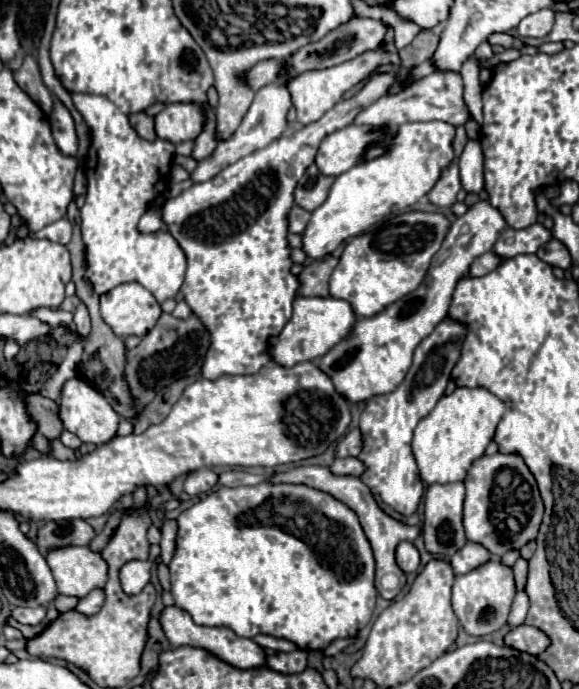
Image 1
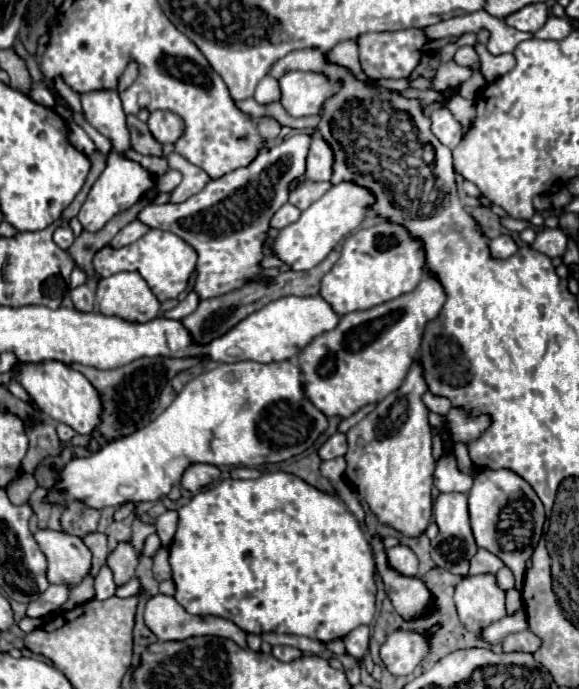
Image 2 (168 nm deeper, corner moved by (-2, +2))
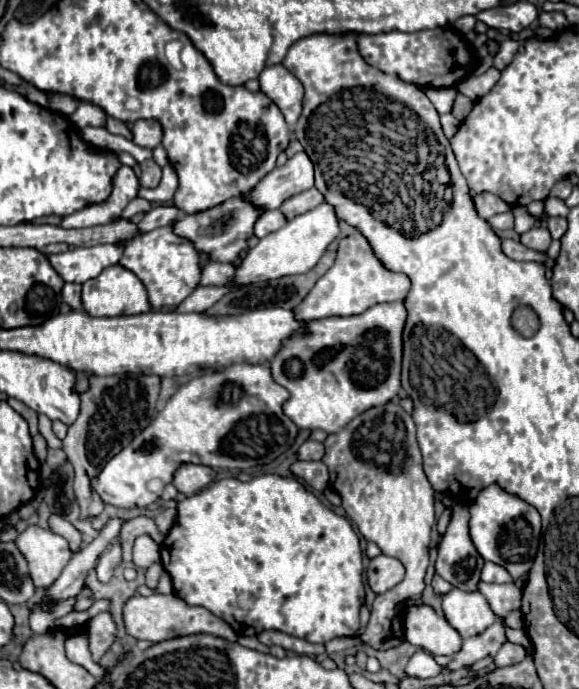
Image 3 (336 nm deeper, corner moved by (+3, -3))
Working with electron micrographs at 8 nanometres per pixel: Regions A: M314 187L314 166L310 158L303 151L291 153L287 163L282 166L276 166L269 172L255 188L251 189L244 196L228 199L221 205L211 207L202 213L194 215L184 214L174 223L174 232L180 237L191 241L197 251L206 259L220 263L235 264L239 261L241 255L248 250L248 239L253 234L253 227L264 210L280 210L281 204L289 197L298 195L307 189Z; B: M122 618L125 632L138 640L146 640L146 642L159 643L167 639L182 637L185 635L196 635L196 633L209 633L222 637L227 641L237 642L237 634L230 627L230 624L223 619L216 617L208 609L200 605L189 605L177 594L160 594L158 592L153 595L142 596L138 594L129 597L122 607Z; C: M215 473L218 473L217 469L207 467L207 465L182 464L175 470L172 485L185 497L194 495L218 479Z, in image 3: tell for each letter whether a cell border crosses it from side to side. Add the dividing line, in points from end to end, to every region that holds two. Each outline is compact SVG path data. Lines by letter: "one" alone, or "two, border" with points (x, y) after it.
A: two, border (243, 196), (245, 200), (254, 206), (264, 209)
B: one
C: one

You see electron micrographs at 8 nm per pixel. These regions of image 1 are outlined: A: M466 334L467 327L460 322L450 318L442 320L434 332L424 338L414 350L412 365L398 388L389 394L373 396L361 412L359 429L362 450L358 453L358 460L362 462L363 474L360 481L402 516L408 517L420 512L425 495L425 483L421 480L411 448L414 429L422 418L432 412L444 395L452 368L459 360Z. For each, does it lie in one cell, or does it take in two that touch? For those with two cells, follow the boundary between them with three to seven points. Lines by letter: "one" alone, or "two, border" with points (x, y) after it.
A: one

